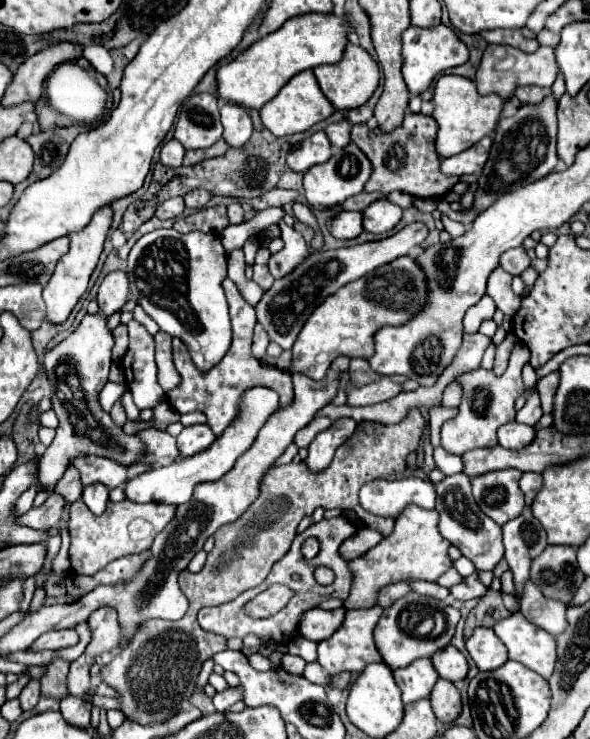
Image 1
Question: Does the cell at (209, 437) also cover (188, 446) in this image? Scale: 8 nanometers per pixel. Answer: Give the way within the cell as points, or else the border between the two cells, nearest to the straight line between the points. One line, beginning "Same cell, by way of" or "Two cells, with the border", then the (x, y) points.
Same cell, by way of (189, 447)

